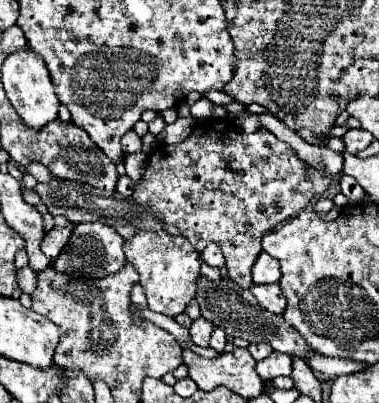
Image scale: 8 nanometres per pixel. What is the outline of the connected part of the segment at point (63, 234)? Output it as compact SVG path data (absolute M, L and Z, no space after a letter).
M53 228L51 232L47 232L41 242L43 254L53 262L61 254L69 236L71 236L71 228Z

